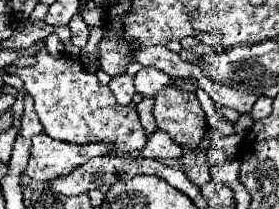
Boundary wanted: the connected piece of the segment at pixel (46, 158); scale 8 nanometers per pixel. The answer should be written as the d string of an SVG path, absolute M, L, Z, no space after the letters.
M36 134L32 138L32 154L24 174L32 180L54 180L70 174L78 166L86 164L94 156L108 156L112 152L110 142L94 144L70 144L50 138L48 134Z

